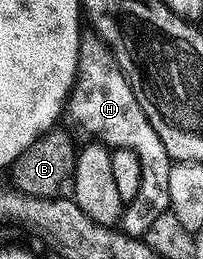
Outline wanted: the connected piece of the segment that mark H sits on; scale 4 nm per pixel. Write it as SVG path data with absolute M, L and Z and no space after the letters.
M86 35L81 41L77 55L77 77L69 98L63 109L64 119L69 119L90 141L100 142L110 149L130 148L139 158L141 167L141 189L135 194L133 203L124 205L119 221L126 236L144 237L147 230L155 223L159 214L169 211L169 191L167 182L171 179L170 160L155 126L147 122L143 106L139 106L133 86L129 84L126 73L117 65L116 59L104 40L96 35Z

